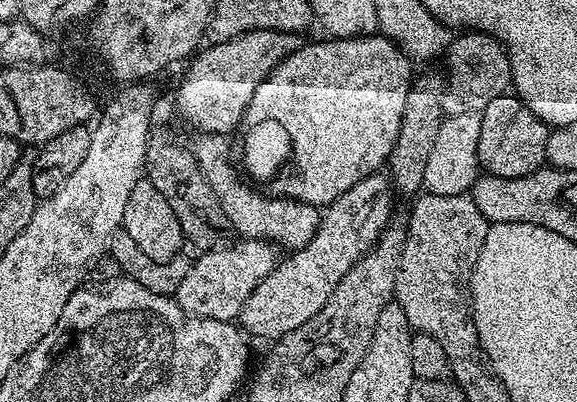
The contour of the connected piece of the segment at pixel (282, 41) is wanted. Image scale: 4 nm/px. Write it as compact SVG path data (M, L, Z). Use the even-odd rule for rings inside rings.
M259 29L249 33L239 33L234 39L229 41L218 41L201 48L187 62L188 70L184 73L184 78L180 81L180 86L176 89L176 109L196 128L200 133L219 133L221 135L231 134L231 129L241 124L244 120L244 112L254 99L254 91L259 85L270 76L273 69L279 67L283 61L294 51L298 51L302 44L301 34L283 33L282 31L270 31L269 29Z

